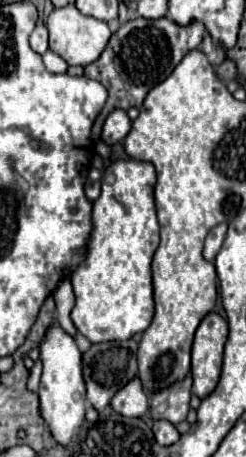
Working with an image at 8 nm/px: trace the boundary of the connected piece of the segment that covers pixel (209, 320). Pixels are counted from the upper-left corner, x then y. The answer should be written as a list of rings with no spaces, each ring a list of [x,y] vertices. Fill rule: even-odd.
[[[209,313],[195,333],[191,351],[191,375],[193,375],[193,393],[199,399],[205,399],[219,381],[223,345],[227,341],[227,335],[229,325],[217,313]]]

